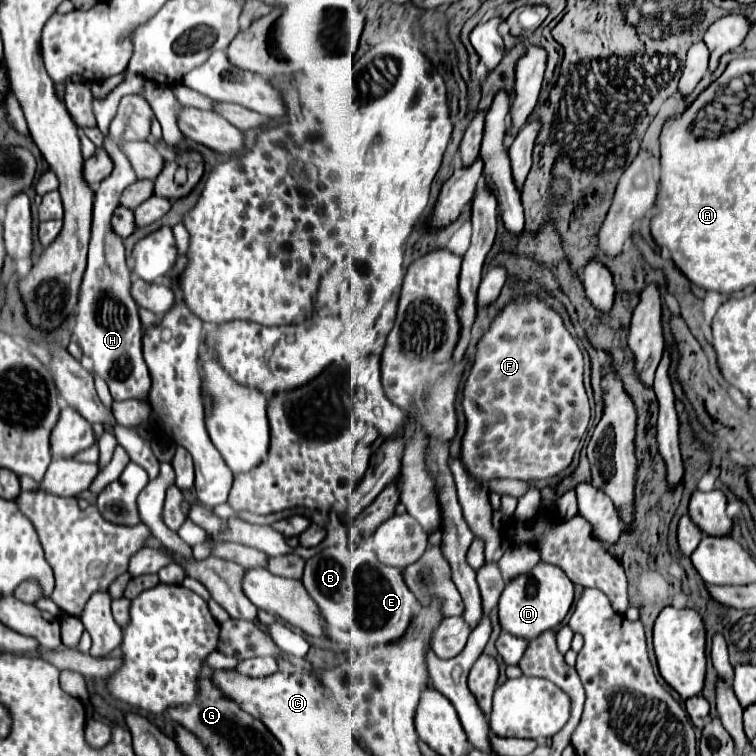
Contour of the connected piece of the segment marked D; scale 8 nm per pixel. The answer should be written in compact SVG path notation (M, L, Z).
M539 562L527 574L519 574L507 582L499 598L499 622L501 628L513 636L531 640L549 628L557 628L559 622L567 616L573 604L573 584L557 568L545 562Z

